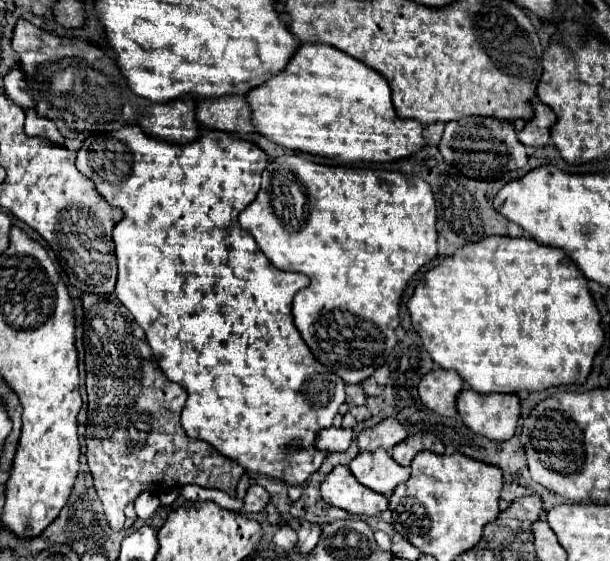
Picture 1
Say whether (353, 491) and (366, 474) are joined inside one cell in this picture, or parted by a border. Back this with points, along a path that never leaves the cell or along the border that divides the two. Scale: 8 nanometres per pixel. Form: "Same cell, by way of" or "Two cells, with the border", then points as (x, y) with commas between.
Two cells, with the border (348, 466), (352, 475), (362, 485), (389, 498)

